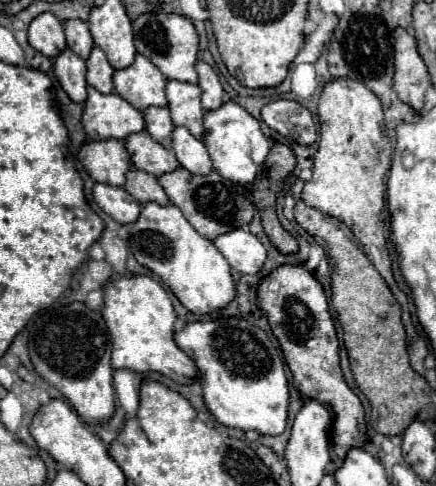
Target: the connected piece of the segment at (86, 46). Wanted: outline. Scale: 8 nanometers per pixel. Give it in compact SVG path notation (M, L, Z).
M63 22L65 24L65 36L67 36L67 46L79 54L83 60L89 58L91 50L95 48L93 36L89 32L89 26L85 22Z

